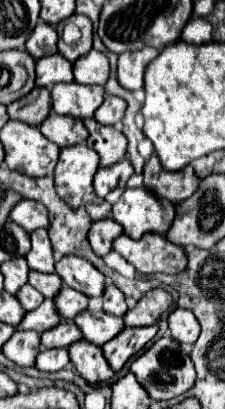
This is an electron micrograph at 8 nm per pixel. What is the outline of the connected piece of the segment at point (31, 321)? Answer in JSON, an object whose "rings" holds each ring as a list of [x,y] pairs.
{"rings":[[[44,299],[44,303],[36,311],[28,311],[18,329],[32,329],[32,331],[48,331],[60,323],[60,315],[54,307],[54,299]]]}

